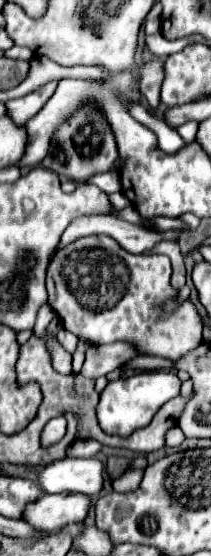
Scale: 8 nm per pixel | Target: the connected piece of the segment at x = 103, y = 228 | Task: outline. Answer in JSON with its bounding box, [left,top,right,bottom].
[56,216,178,254]

